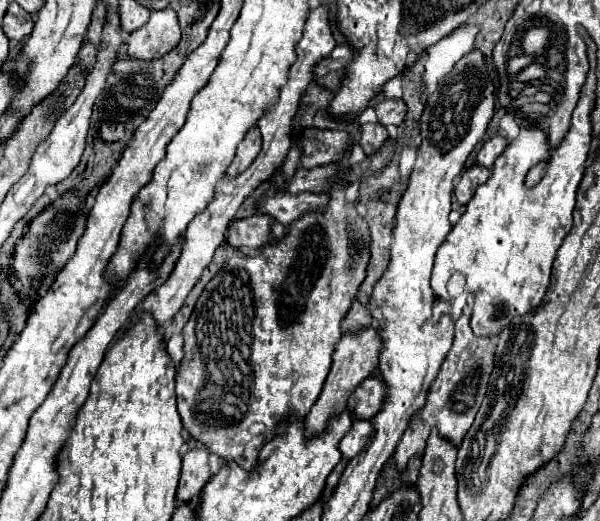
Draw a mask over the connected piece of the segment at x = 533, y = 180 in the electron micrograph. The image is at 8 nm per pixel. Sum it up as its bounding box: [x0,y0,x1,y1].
[525,160,547,188]

